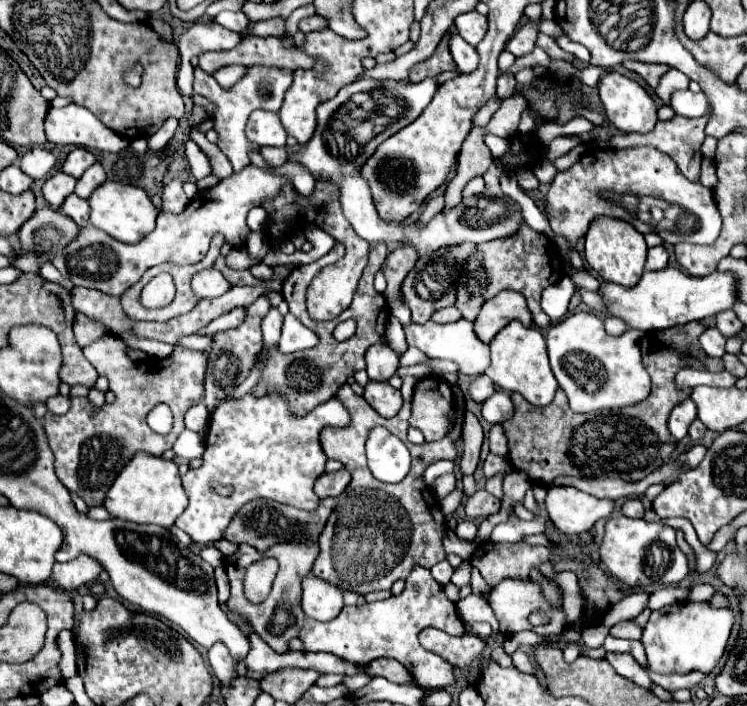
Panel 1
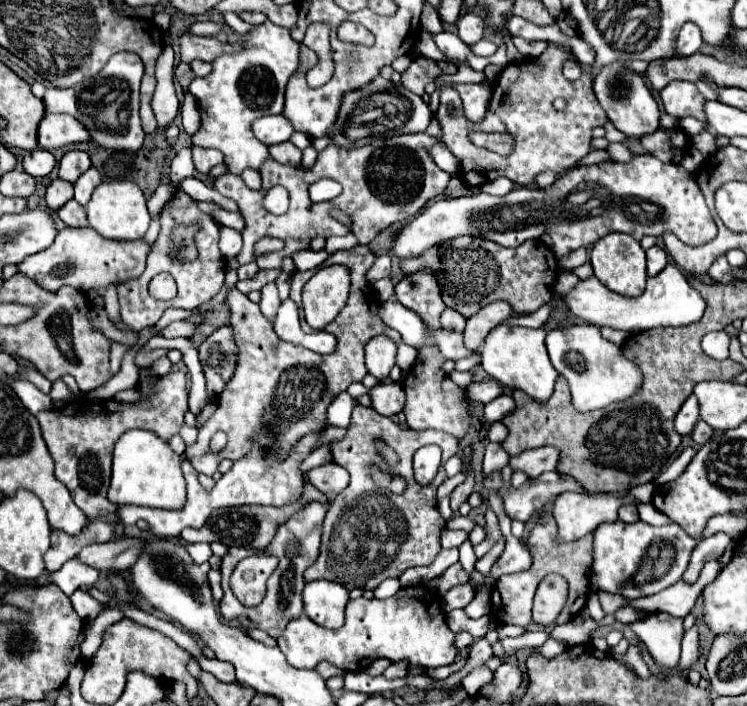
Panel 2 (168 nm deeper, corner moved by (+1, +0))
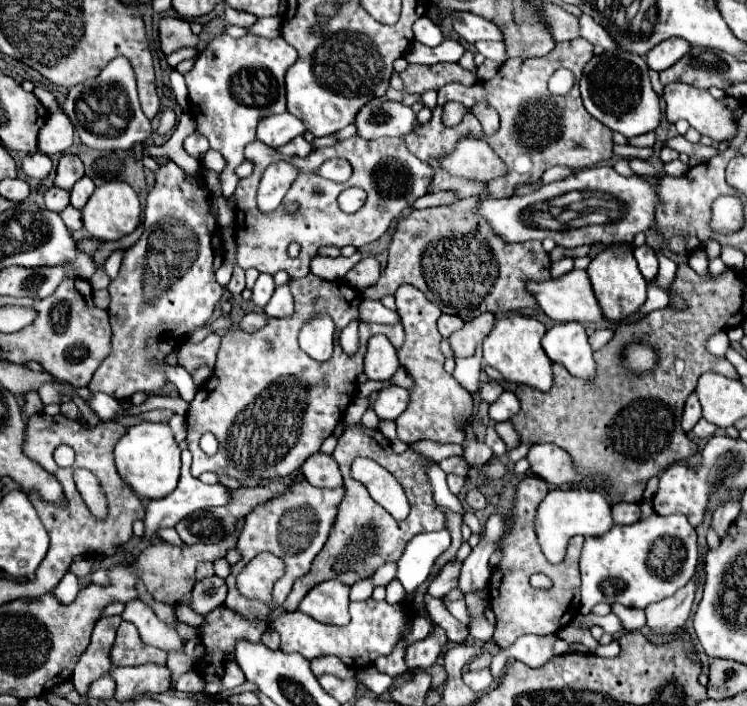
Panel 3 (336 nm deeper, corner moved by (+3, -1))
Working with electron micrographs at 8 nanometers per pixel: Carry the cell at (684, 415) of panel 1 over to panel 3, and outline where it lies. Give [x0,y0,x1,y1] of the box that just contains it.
[681,393,701,433]

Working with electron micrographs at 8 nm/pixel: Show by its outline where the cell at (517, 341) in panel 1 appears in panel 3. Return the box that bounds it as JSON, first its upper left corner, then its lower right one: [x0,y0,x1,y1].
[483,315,553,391]

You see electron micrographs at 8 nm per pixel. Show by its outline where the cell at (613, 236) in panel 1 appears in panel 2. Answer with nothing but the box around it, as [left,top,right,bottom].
[591,232,647,296]

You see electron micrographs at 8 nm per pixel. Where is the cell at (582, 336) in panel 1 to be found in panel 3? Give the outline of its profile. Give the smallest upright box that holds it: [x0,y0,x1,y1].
[543,323,593,379]

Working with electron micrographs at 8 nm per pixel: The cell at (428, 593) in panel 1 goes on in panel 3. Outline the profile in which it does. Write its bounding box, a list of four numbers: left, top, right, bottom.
[275,601,407,669]

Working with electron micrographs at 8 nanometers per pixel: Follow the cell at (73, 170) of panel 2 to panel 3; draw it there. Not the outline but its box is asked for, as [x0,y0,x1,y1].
[55,155,85,191]

